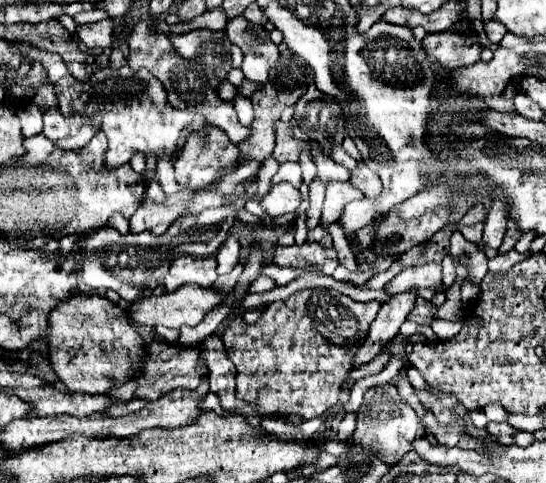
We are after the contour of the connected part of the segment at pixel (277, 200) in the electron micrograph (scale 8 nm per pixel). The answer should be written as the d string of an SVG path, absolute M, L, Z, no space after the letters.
M289 183L273 185L273 189L267 193L267 199L263 199L263 209L271 217L297 211L299 205L301 205L301 193Z

